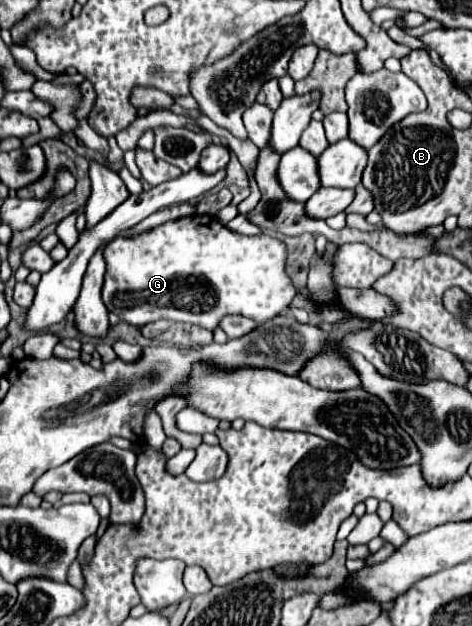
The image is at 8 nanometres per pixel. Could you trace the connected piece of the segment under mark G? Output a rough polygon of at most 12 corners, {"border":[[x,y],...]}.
{"border":[[209,215],[107,243],[103,303],[135,327],[255,323],[297,293],[285,243]]}

